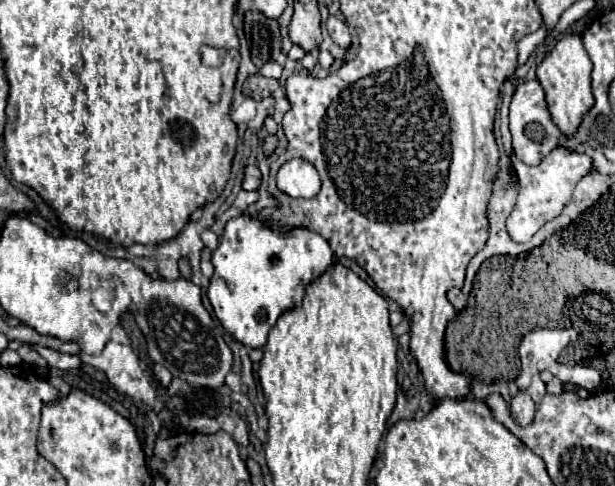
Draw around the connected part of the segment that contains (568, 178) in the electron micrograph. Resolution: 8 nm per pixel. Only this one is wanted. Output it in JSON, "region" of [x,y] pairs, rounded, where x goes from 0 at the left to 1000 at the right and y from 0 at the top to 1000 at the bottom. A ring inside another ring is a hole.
{"region":[[[902,305],[873,342],[857,342],[834,321],[834,342],[837,342],[837,354],[844,366],[841,416],[831,432],[831,440],[824,444],[824,481],[834,498],[863,494],[867,481],[883,461],[889,461],[893,453],[899,453],[902,444],[912,440],[912,432],[922,424],[922,416],[928,407],[932,383],[951,358],[967,354],[964,350],[964,325],[958,325],[954,317],[938,317],[932,309],[919,309],[919,305]]]}

